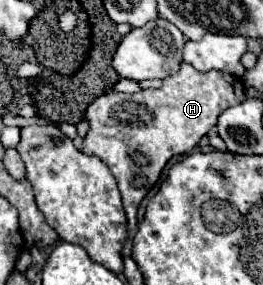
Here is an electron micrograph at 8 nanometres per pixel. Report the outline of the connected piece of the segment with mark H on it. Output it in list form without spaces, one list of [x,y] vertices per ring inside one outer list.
[[[183,63],[179,73],[163,81],[161,89],[143,89],[133,95],[109,91],[87,107],[89,131],[83,141],[83,153],[95,155],[107,163],[117,179],[129,221],[129,237],[123,245],[123,257],[131,255],[133,237],[137,233],[137,207],[147,191],[157,183],[165,163],[173,155],[191,153],[199,139],[217,125],[217,117],[241,101],[245,101],[245,87],[239,77],[215,69],[201,73]]]

